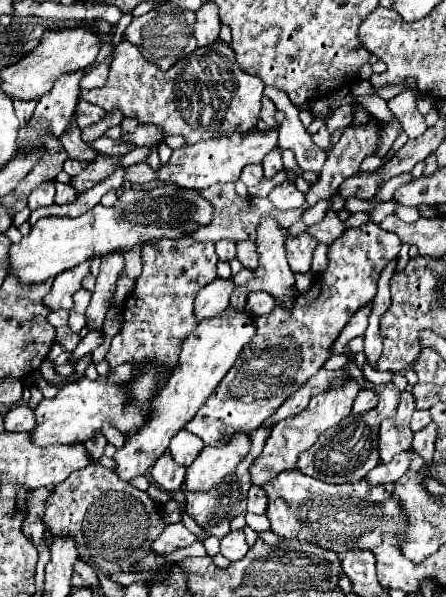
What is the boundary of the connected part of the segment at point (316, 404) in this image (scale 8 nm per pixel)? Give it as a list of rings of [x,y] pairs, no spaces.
[[[345,377],[343,381],[333,381],[333,385],[325,393],[313,395],[309,405],[299,415],[277,423],[269,435],[269,441],[265,441],[261,455],[257,457],[257,461],[253,461],[253,467],[249,467],[251,483],[257,487],[263,487],[265,481],[277,477],[277,473],[291,471],[301,451],[309,449],[323,431],[327,431],[333,425],[339,425],[345,417],[351,415],[351,407],[357,393],[359,393],[359,383],[353,377]]]

